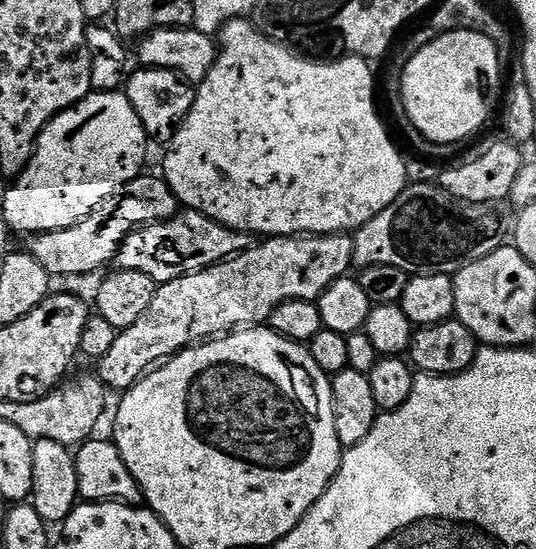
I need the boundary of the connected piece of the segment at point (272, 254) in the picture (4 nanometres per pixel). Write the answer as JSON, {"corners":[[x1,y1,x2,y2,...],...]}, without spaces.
{"corners":[[294,235,292,237,271,237,260,242,262,245,254,244,243,253,238,253,229,258,228,261,220,261,218,265,213,265,209,269,201,269,197,273,192,273,186,277,175,279,166,285,158,285,155,299,151,299,151,307,147,311,147,315,143,315,143,319,139,319,139,323,135,323,131,327,120,330,115,339,115,347,111,347,111,351,107,351,107,355,103,355,101,361,96,362,95,369,102,381,110,390,118,389,124,391,133,388,142,377,146,376,150,371,165,364,169,358,175,354,181,353,184,349,195,345,200,345,210,339,216,339,222,335,228,335,242,327,261,327,268,322,271,314,275,311,275,307,279,307,285,301,312,301,316,302,318,297,323,295,323,291,327,291,327,287,331,287,331,283,338,281,340,277,346,276,354,268,353,264,353,239,349,235]]}

